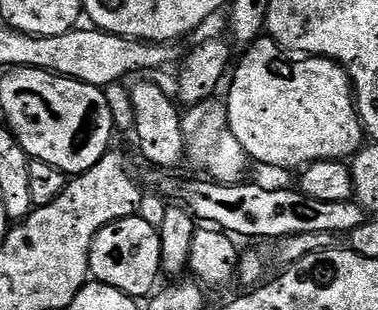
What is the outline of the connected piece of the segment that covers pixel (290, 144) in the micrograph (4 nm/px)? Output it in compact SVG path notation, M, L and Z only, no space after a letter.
M269 36L256 39L241 57L233 67L232 77L229 79L230 95L225 95L224 101L232 136L240 140L247 159L254 161L255 158L256 161L263 162L266 166L275 166L278 170L297 171L320 160L353 159L362 149L362 119L358 117L353 85L342 65L333 62L331 58L317 56L302 56L295 60L283 53L278 43Z

